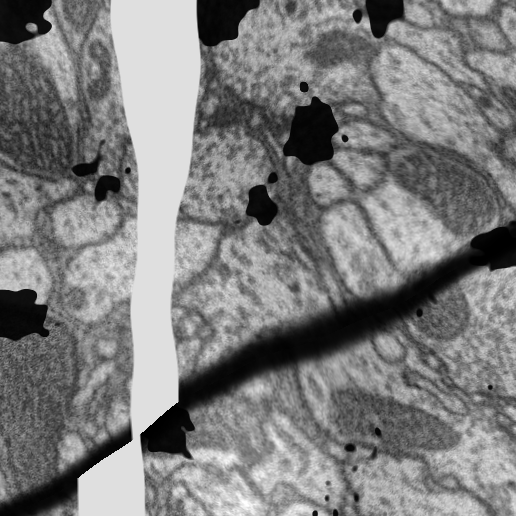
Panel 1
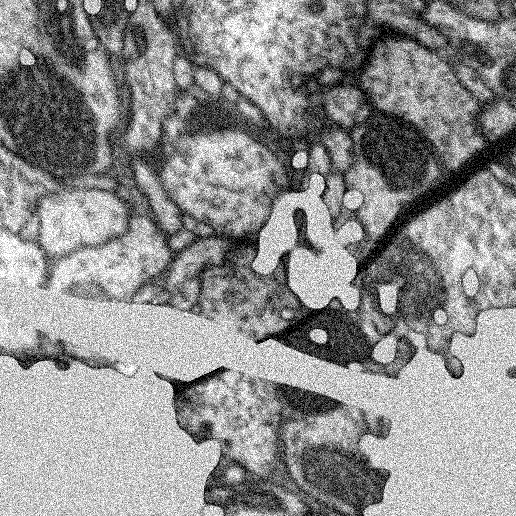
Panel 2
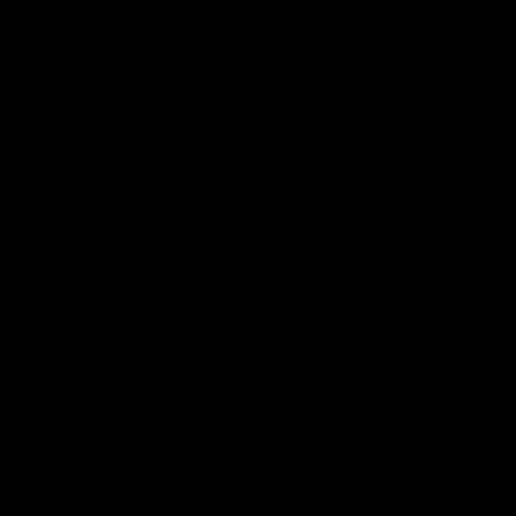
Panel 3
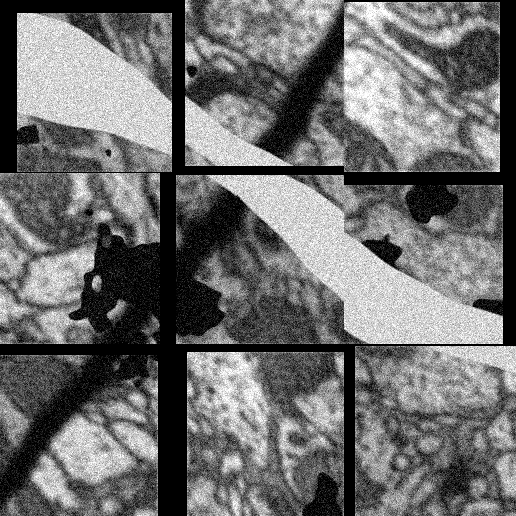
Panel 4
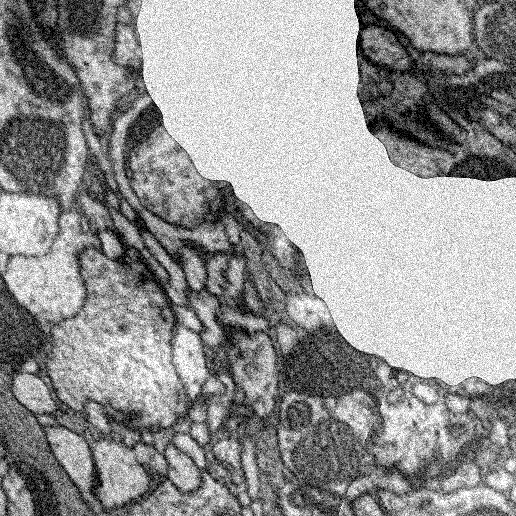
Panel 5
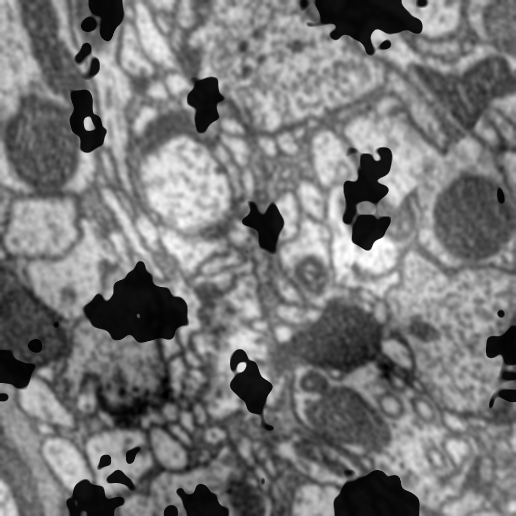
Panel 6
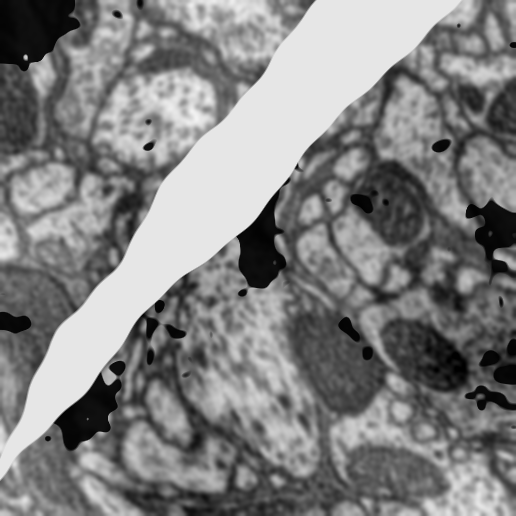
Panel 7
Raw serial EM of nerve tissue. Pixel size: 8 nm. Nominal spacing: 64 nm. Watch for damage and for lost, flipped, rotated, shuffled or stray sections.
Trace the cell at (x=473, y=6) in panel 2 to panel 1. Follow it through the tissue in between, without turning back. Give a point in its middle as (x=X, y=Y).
(x=487, y=36)

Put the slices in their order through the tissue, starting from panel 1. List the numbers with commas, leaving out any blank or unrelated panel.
1, 7, 2, 4, 6, 5

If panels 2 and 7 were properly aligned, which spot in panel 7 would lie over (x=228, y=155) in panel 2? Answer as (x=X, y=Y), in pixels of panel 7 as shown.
(x=167, y=86)

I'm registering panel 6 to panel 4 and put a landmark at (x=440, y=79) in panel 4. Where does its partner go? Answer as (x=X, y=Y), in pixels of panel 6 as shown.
(x=450, y=121)

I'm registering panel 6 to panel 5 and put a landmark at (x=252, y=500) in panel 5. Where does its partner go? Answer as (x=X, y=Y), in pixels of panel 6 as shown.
(x=265, y=451)

